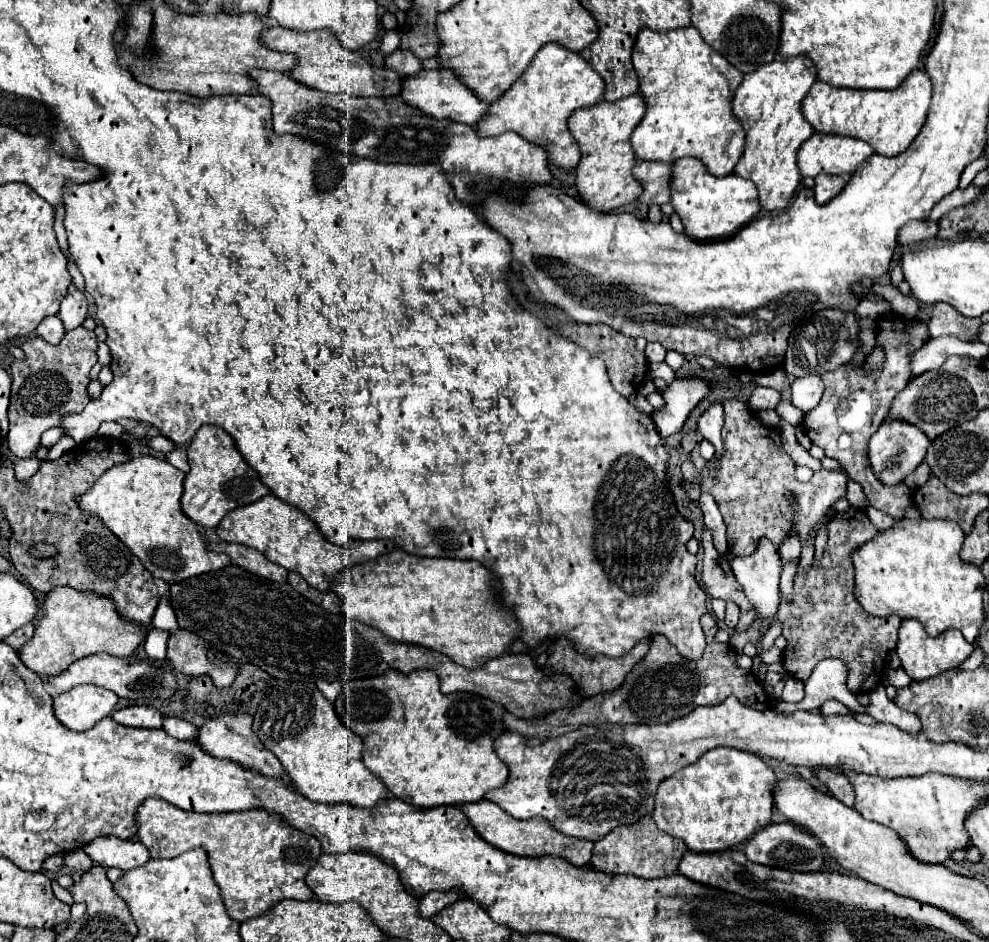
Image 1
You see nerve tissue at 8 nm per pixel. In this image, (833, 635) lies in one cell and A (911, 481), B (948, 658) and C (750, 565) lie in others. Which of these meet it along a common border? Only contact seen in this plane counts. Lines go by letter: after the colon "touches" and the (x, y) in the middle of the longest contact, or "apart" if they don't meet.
A: apart
B: touches (897, 634)
C: touches (777, 609)

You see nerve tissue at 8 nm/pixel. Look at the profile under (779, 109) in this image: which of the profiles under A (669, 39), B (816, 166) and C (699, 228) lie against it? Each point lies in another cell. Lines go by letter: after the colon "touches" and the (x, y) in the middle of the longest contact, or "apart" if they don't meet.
A: touches (740, 122)
B: touches (798, 151)
C: touches (754, 186)

